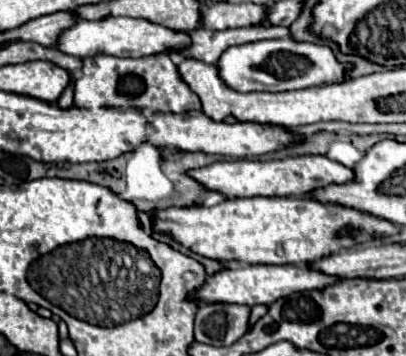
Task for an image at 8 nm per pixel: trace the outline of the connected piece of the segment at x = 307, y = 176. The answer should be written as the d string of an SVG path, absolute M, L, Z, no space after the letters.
M305 155L305 157L287 157L287 159L271 159L271 161L217 161L213 165L193 169L191 177L195 177L209 191L219 191L227 199L235 197L303 197L313 193L315 189L323 189L327 185L343 185L355 179L355 173L327 157L321 155Z

